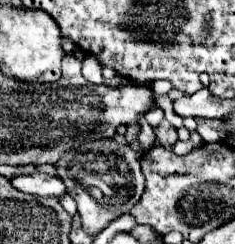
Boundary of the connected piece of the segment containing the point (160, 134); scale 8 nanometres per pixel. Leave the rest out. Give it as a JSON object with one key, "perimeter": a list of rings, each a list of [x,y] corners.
{"perimeter":[[[162,121],[162,123],[154,129],[154,133],[156,133],[158,143],[160,143],[160,145],[164,145],[164,147],[172,147],[172,145],[178,141],[176,127],[172,127],[168,121]]]}

